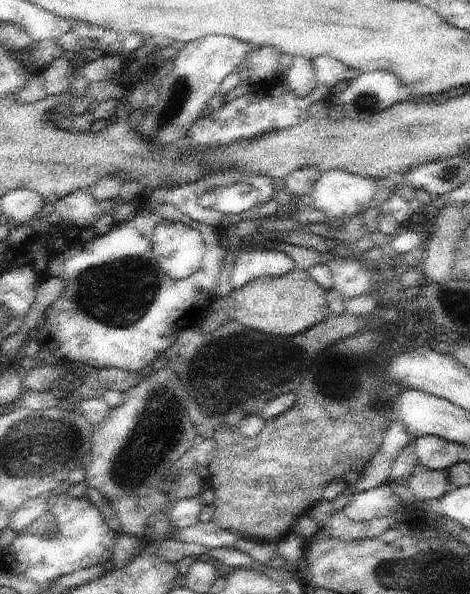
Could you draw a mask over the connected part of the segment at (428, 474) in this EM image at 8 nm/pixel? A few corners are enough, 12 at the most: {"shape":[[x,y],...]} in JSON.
{"shape":[[421,463],[407,486],[421,500],[439,500],[453,488],[448,470]]}

